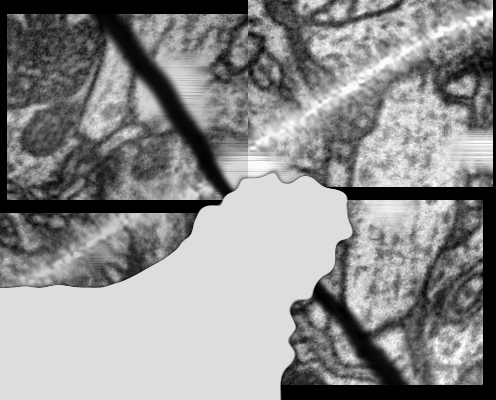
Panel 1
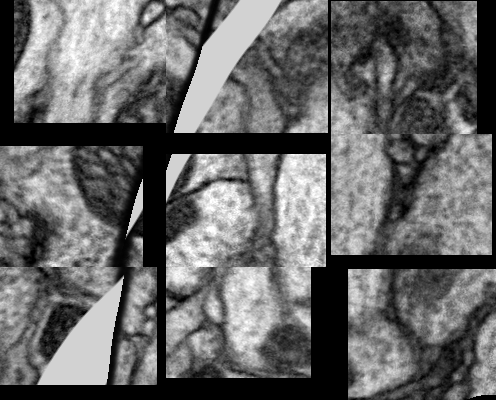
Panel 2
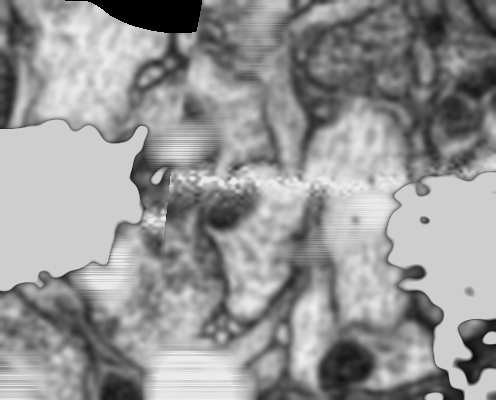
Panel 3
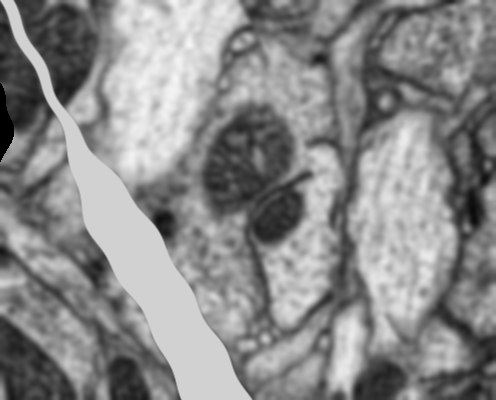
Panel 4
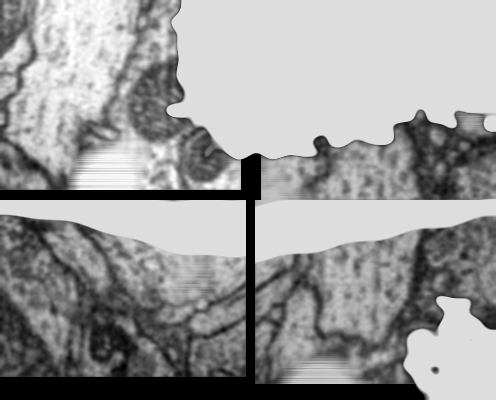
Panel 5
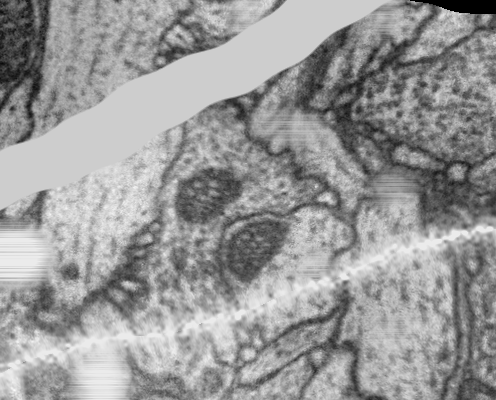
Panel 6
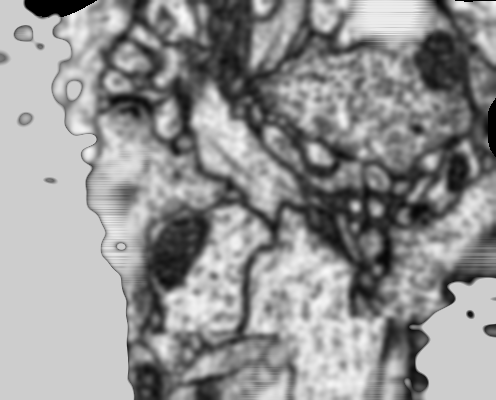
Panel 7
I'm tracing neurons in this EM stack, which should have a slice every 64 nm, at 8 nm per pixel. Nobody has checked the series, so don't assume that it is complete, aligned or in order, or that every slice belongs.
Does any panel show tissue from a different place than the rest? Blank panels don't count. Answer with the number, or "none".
none

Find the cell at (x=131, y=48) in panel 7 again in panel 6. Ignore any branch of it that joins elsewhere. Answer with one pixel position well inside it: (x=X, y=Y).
(x=221, y=19)

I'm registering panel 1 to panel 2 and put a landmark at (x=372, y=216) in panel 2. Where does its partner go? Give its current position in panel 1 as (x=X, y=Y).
(x=434, y=241)

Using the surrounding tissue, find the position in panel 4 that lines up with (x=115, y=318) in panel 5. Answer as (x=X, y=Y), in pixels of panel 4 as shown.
(x=133, y=369)

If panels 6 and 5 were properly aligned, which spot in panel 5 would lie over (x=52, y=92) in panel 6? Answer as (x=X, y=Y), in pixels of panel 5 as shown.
(x=38, y=59)

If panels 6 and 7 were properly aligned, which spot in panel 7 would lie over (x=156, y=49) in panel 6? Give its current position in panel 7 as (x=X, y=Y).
(x=98, y=95)

